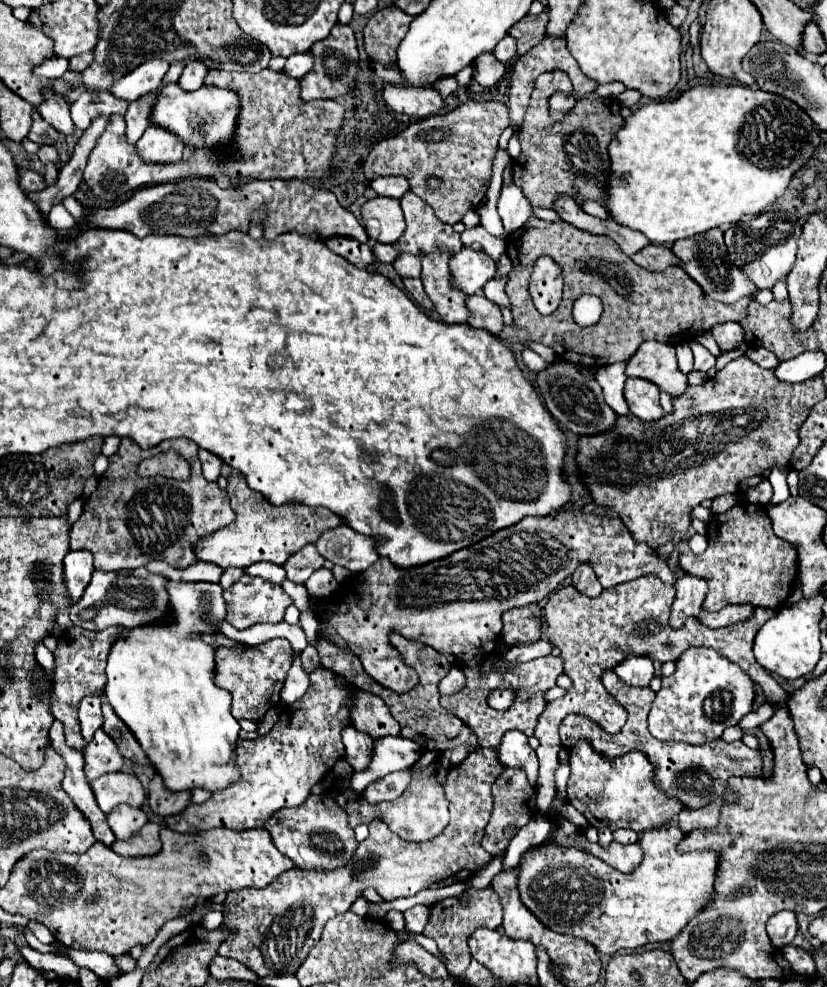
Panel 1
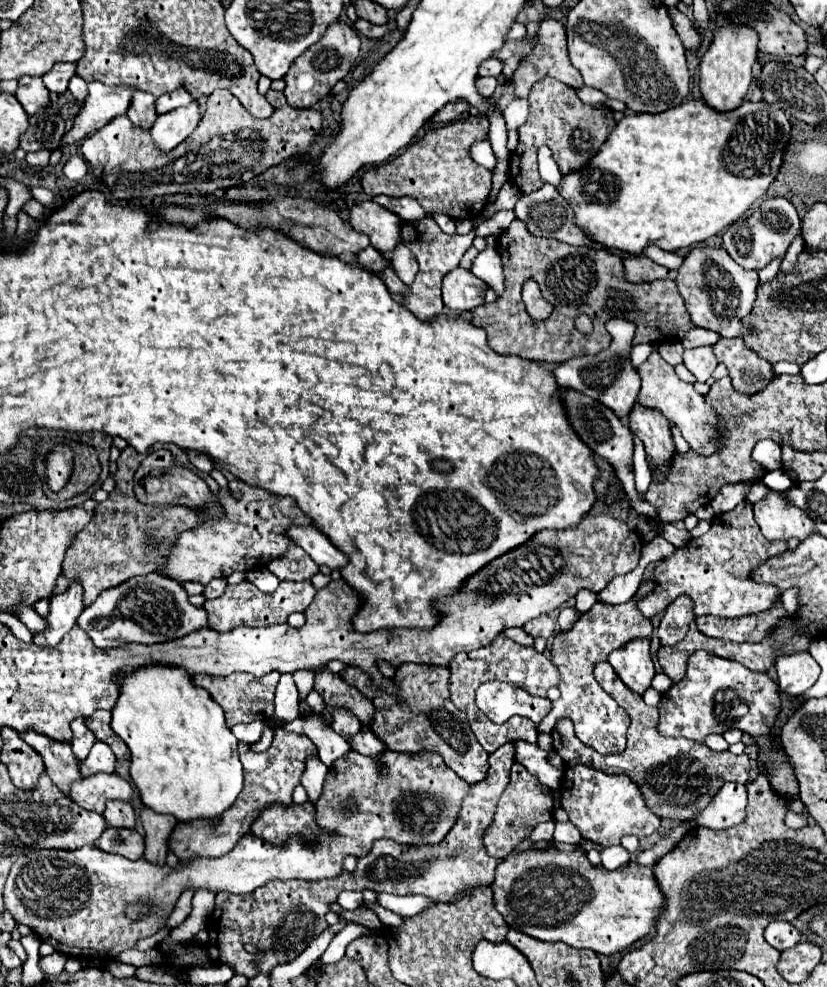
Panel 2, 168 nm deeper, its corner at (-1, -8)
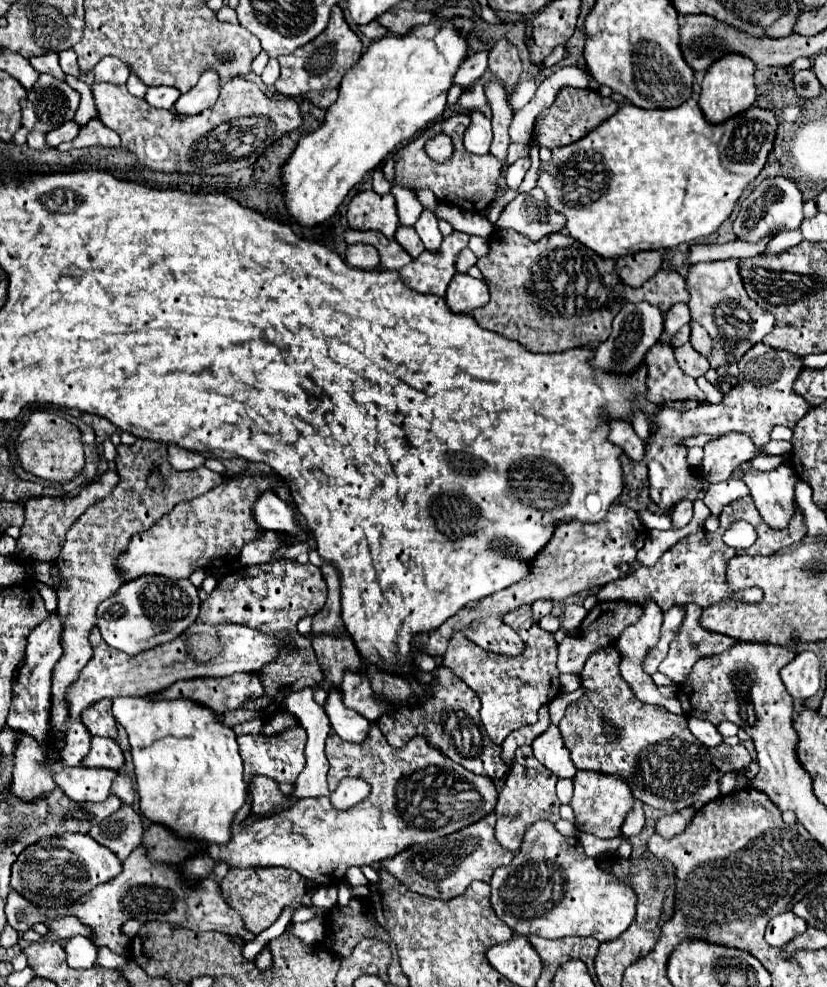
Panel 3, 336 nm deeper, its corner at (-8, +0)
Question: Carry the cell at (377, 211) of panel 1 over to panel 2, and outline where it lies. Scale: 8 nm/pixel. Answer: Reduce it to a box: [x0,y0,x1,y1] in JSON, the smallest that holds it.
[350,201,400,257]

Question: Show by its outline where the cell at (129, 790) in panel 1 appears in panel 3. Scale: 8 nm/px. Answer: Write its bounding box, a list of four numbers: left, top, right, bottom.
[53,767,117,801]

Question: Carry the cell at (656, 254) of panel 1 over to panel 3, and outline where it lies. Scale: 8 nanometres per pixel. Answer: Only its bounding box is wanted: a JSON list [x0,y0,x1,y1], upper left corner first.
[615,251,661,287]

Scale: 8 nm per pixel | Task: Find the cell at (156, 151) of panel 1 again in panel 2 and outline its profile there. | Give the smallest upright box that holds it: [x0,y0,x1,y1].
[152,103,202,151]

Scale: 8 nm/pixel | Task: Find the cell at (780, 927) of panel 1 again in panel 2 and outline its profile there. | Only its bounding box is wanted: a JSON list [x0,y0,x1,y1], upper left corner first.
[764,921,802,951]

